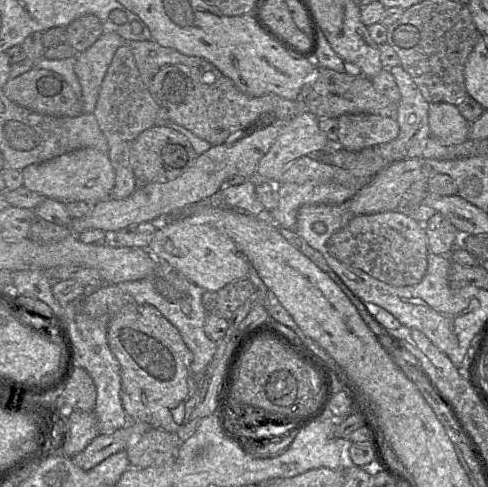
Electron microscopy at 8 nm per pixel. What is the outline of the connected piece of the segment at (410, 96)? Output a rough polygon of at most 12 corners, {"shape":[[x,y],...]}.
{"shape":[[401,65],[389,69],[401,99],[394,140],[308,156],[372,179],[420,158],[430,136],[429,103]]}

